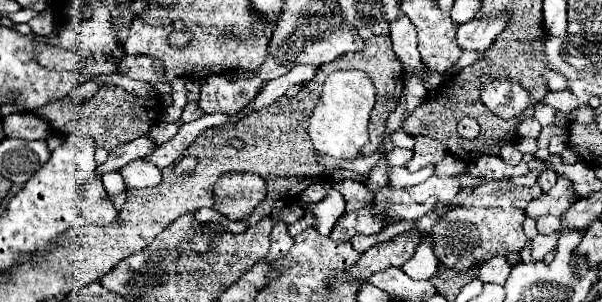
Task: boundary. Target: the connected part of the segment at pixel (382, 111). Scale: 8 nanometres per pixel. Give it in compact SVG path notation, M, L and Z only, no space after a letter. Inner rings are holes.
M373 35L373 37L369 37L365 41L365 47L363 47L363 71L367 71L371 83L375 85L375 93L379 95L377 103L375 103L375 107L371 111L371 139L365 145L365 155L371 155L381 145L383 133L385 133L385 121L395 111L397 99L401 97L401 91L403 91L403 67L399 63L399 59L397 59L397 55L393 51L391 39L387 35Z

